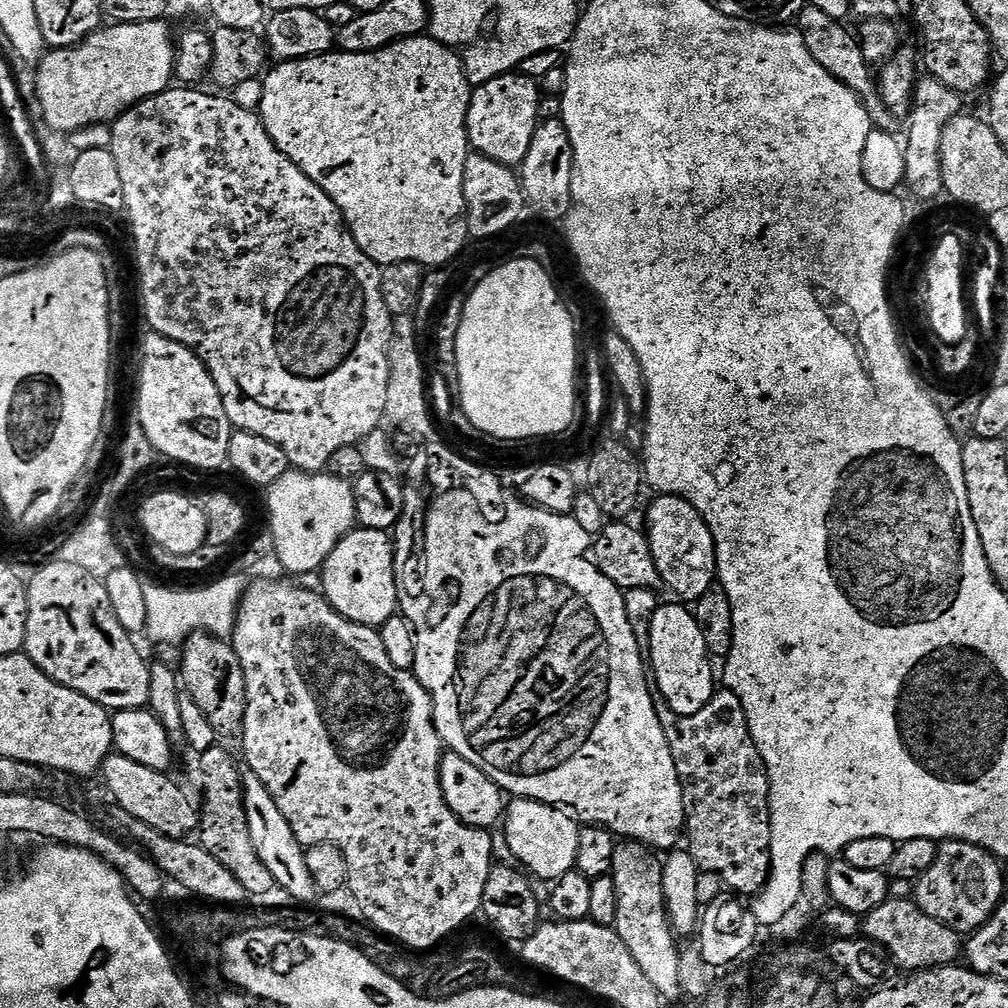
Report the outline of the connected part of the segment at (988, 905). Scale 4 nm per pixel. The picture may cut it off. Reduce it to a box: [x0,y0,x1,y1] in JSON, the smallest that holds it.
[914,840,1006,934]

